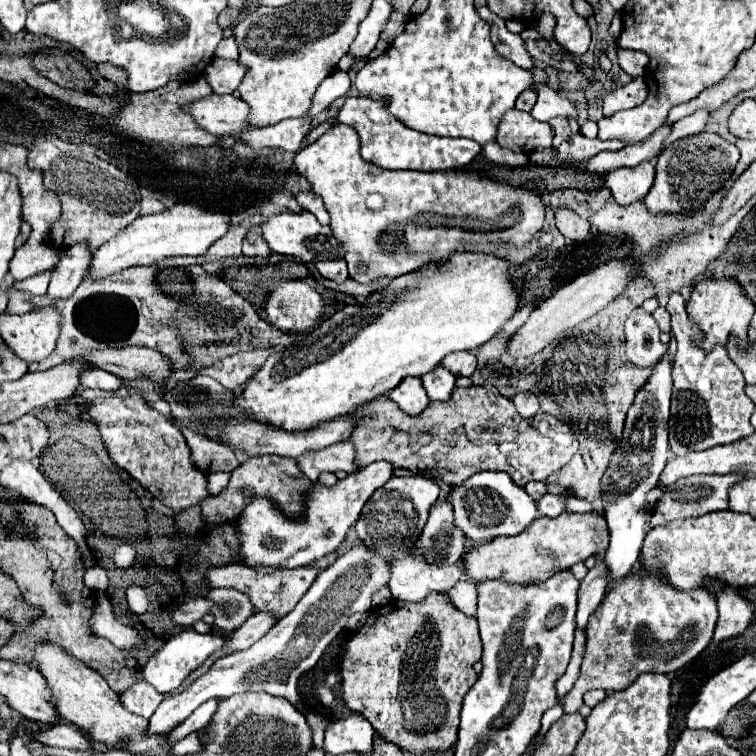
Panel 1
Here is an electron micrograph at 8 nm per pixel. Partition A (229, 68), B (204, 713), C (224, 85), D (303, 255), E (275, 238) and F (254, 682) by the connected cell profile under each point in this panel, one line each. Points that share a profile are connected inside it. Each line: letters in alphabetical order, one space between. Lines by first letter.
A C
B
D E
F

